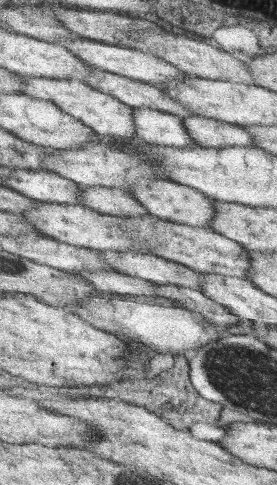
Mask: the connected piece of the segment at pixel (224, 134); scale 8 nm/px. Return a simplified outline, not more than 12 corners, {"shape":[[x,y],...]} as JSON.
{"shape":[[188,117],[186,128],[206,148],[250,146],[241,125]]}

